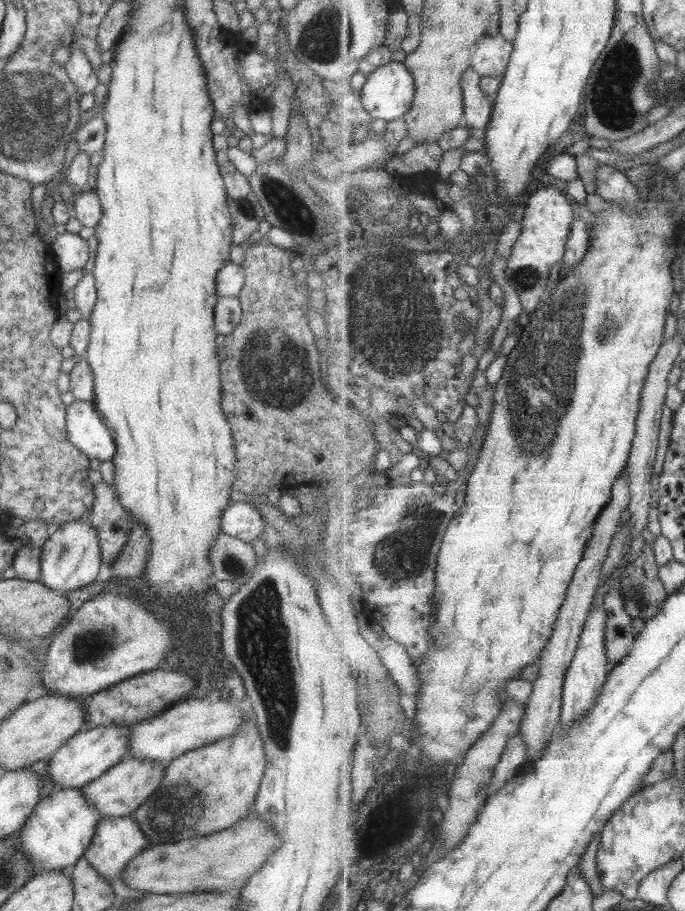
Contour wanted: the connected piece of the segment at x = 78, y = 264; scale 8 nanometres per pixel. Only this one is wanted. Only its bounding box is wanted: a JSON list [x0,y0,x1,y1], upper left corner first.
[51,232,92,273]

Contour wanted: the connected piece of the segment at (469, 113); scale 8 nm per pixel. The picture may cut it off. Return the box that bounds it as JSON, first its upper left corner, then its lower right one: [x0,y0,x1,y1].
[462,66,496,129]

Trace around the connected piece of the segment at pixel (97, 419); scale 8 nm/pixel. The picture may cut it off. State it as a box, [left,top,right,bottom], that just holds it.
[65,399,115,462]

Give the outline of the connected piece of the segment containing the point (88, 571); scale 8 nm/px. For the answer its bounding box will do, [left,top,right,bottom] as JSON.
[39,518,102,593]

